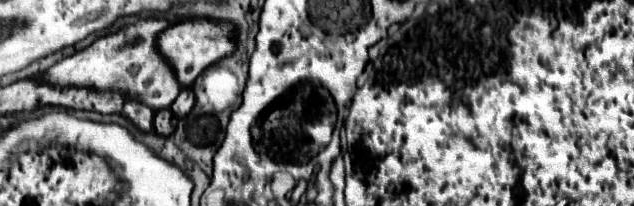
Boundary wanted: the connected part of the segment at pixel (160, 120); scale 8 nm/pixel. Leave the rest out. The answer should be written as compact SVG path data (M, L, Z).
M163 110L163 112L155 112L155 122L153 122L153 126L155 126L155 134L157 134L157 136L167 138L167 136L171 136L171 134L175 132L177 120L175 120L175 116L171 116L169 110Z

